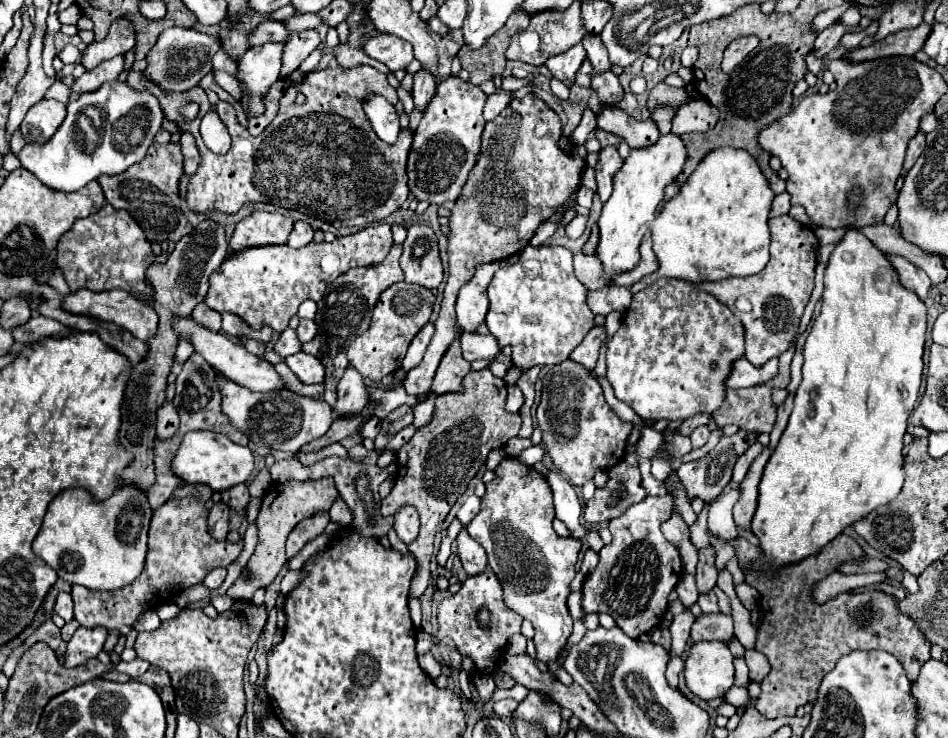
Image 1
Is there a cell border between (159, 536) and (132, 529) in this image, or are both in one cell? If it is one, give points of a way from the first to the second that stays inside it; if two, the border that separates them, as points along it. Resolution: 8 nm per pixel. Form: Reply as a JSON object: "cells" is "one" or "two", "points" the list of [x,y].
{"cells":"two","points":[[74,584],[83,585],[88,587],[88,589],[96,591],[113,591],[131,585],[140,576],[145,563],[147,538],[153,510]]}

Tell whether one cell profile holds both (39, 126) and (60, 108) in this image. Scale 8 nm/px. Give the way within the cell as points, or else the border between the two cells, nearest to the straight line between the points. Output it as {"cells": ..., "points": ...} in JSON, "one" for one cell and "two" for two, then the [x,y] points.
{"cells":"one","points":[[49,117]]}

